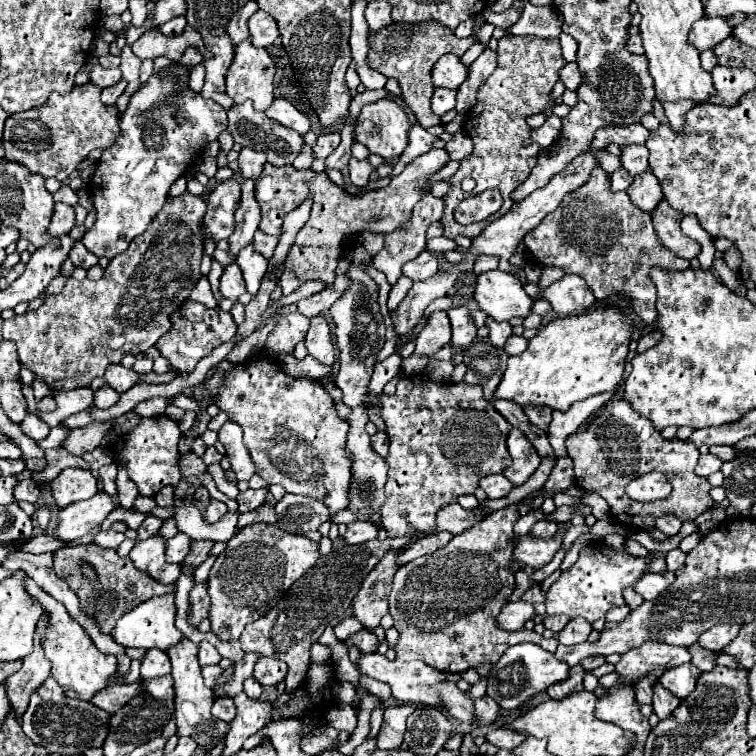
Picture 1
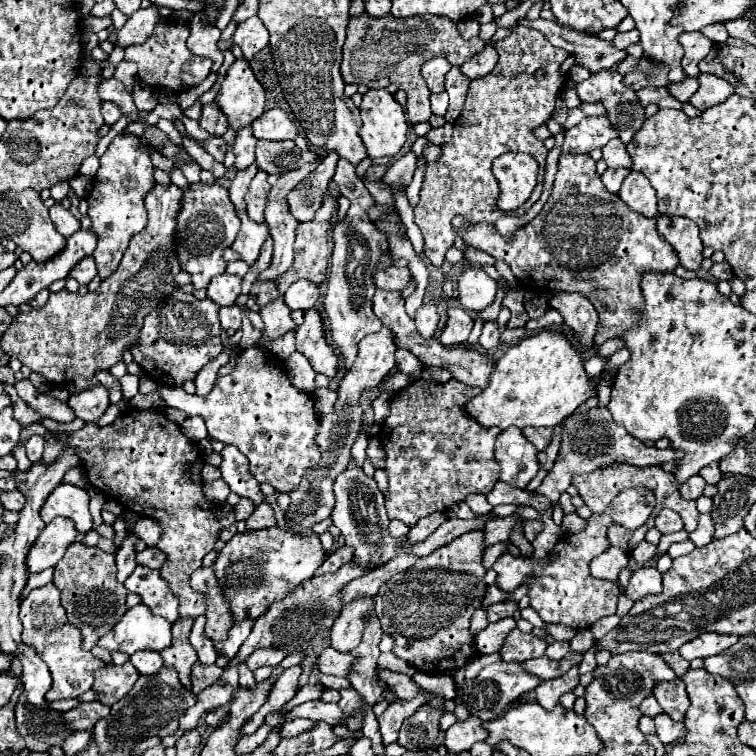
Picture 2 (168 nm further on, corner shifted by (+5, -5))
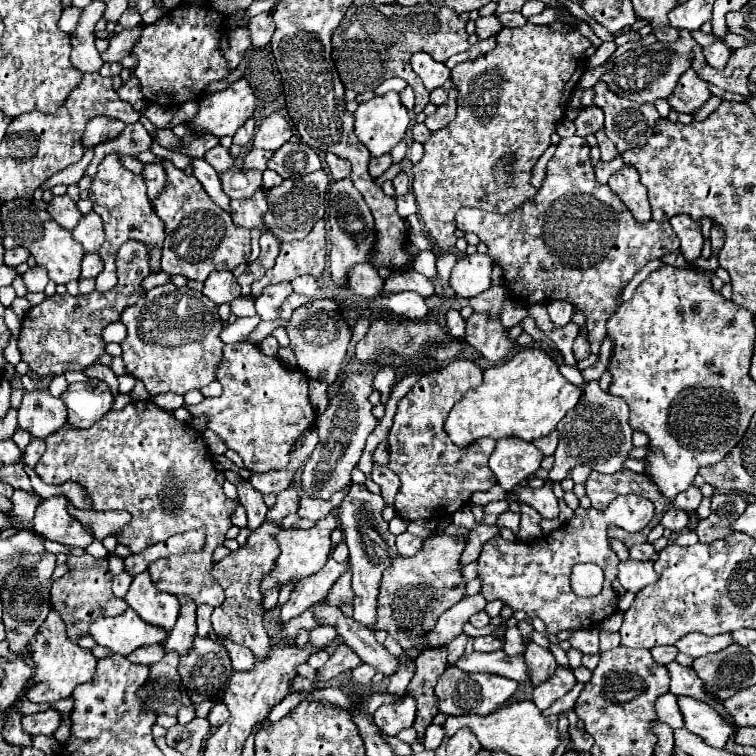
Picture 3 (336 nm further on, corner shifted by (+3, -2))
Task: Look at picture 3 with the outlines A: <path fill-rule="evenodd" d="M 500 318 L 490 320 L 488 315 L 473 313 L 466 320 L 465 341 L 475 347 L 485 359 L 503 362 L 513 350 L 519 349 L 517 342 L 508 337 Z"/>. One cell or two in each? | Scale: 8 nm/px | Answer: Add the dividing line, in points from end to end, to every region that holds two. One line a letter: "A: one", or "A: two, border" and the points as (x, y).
A: one

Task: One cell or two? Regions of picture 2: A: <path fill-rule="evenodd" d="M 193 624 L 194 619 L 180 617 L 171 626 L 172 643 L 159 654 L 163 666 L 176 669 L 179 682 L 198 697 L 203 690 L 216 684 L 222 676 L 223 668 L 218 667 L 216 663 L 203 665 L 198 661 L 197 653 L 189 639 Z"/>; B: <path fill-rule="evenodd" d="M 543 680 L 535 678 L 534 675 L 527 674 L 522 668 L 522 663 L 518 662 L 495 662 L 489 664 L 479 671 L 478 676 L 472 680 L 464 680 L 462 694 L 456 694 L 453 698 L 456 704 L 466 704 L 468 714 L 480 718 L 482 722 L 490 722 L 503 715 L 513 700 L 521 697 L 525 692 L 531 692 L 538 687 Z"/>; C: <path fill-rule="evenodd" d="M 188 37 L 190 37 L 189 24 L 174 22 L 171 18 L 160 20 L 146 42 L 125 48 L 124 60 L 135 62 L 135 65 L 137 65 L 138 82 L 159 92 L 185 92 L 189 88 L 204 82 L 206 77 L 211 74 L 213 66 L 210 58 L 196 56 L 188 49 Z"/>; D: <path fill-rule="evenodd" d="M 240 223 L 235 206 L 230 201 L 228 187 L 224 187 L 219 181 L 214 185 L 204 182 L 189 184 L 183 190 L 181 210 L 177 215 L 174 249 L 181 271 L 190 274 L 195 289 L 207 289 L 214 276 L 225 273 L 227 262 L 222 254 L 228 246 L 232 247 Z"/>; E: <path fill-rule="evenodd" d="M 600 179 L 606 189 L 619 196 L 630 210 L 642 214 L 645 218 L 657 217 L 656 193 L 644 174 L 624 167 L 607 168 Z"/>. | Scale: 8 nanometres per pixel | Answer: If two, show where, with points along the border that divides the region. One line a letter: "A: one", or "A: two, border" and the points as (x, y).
A: two, border (197, 660), (190, 668), (191, 688)
B: one
C: one
D: one
E: two, border (631, 171), (623, 178), (617, 195)

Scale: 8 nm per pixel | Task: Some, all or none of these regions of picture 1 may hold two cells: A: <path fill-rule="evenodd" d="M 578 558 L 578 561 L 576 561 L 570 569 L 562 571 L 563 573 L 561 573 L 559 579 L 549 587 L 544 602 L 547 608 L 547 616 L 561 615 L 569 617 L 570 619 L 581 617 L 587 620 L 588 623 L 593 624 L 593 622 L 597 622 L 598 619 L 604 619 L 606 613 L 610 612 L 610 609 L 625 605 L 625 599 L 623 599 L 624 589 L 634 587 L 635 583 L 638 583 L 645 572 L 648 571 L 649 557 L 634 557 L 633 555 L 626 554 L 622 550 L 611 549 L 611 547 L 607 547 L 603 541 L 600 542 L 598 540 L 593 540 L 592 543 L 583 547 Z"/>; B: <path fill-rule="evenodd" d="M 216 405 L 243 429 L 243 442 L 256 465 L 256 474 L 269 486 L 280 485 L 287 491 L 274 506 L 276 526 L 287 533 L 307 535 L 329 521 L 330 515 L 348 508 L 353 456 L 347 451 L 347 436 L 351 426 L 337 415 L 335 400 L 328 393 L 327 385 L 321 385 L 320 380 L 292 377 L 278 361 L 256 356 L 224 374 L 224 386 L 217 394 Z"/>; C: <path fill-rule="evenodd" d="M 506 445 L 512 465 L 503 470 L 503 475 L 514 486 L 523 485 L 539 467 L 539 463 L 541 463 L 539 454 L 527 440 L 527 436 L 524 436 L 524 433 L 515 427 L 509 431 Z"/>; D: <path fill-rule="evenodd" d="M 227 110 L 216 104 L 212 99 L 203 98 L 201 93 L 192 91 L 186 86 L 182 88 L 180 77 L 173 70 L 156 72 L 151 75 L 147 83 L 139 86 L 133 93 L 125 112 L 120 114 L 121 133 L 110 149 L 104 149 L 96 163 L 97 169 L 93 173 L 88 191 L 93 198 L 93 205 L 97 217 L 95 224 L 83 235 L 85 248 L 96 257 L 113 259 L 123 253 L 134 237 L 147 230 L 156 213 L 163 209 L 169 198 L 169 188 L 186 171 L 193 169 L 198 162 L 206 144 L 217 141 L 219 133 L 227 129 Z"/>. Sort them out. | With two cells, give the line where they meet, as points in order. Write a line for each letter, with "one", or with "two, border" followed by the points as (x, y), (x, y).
A: one
B: two, border (286, 493), (316, 497), (329, 509), (330, 514)
C: one
D: one

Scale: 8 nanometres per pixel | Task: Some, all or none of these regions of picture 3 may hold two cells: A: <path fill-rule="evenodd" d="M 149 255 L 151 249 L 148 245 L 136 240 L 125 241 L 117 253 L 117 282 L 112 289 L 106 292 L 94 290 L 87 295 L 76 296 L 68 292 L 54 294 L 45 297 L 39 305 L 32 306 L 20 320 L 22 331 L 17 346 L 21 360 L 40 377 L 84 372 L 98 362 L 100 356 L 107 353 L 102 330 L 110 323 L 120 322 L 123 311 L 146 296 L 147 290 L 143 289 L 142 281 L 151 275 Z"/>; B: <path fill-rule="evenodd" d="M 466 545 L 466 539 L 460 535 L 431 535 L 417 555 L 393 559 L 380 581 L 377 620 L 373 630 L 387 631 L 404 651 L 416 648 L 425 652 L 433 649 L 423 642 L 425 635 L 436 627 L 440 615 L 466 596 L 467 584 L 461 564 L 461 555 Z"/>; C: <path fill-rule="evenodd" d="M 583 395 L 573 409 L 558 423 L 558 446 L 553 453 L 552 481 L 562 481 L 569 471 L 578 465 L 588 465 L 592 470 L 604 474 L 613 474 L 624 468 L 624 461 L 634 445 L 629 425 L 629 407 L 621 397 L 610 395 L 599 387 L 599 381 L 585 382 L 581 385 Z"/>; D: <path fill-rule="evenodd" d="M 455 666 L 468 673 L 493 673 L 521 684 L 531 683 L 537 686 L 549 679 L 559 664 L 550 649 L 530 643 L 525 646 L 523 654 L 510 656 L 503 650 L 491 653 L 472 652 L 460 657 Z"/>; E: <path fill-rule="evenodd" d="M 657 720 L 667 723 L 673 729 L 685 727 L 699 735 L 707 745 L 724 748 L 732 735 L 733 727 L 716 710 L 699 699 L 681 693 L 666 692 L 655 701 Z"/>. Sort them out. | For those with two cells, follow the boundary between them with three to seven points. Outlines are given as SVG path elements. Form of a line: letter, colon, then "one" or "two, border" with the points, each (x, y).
A: one
B: one
C: one
D: two, border (523, 654), (530, 673), (531, 682)
E: two, border (676, 694), (677, 707), (681, 714), (683, 725)

